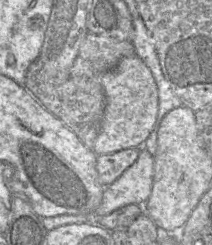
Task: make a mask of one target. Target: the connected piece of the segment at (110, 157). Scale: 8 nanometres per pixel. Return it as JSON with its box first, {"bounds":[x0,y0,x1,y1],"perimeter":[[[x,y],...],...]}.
{"bounds":[96,148,140,187],"perimeter":[[[128,148],[114,153],[97,155],[96,170],[103,187],[113,183],[139,156],[140,148]]]}

